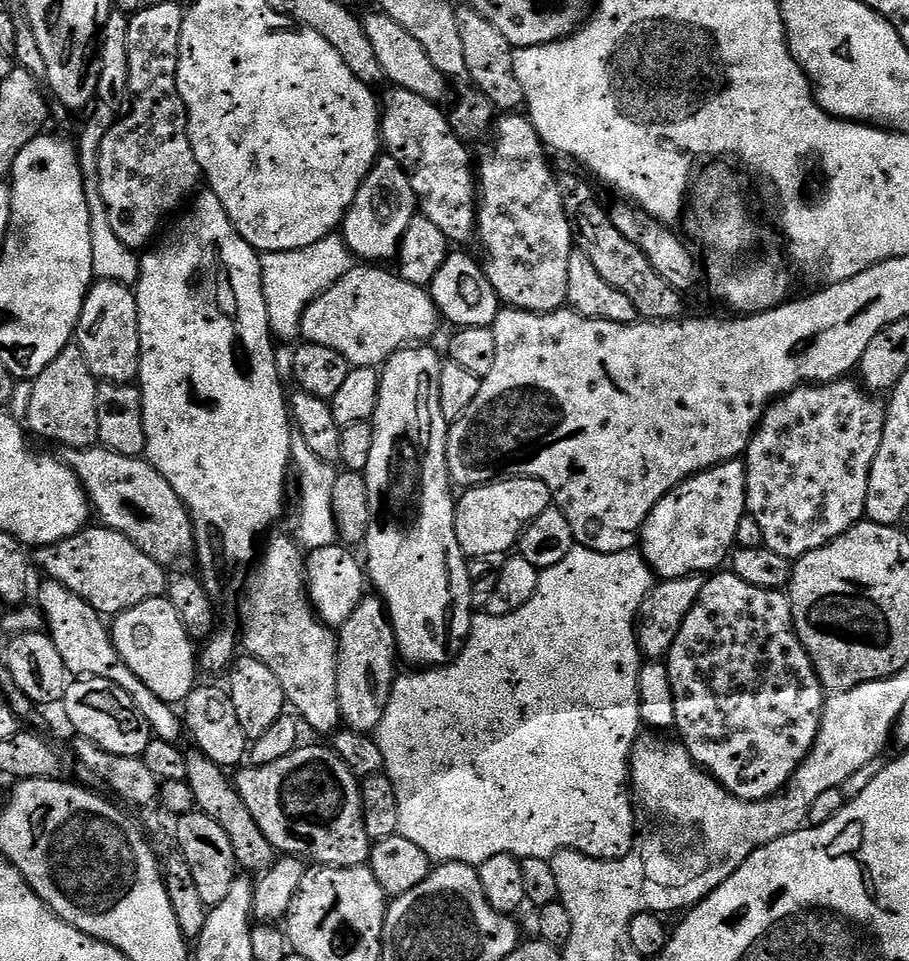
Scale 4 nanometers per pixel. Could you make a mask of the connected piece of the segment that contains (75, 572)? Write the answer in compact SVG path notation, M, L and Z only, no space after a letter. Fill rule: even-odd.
M103 526L92 527L85 527L57 544L35 549L35 567L39 571L41 568L45 577L59 580L105 618L121 616L134 606L161 599L167 593L169 573L165 565L154 562L150 554L142 554L121 532Z

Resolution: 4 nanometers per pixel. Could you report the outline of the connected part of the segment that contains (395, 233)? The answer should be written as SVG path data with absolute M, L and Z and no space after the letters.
M384 154L362 182L350 210L344 215L342 235L353 257L364 262L388 262L400 251L400 241L406 234L413 216L417 215L418 205L412 183L404 167L393 156Z

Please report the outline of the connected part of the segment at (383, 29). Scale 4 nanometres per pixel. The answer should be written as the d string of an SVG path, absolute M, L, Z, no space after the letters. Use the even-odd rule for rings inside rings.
M375 10L367 17L363 17L362 23L366 30L366 36L370 38L370 44L374 46L374 52L380 63L380 70L385 81L389 85L405 88L407 92L418 94L422 98L426 98L431 104L437 106L443 105L443 100L448 96L449 77L442 74L442 70L438 70L438 66L434 66L434 62L430 62L430 54L426 54L426 50L422 50L422 45L413 38L410 30L406 30L402 26L398 26L398 22L394 22L394 18L384 15L383 11Z

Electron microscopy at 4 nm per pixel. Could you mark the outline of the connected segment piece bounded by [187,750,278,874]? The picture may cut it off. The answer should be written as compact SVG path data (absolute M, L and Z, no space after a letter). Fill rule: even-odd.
M192 750L187 753L188 757L188 785L194 790L194 802L197 809L205 812L222 830L226 830L226 838L230 838L230 846L234 846L234 858L237 865L247 873L263 874L276 863L278 853L272 843L258 830L258 822L250 810L246 810L246 802L238 794L233 777L223 768L219 768L210 758L206 758L199 750Z

